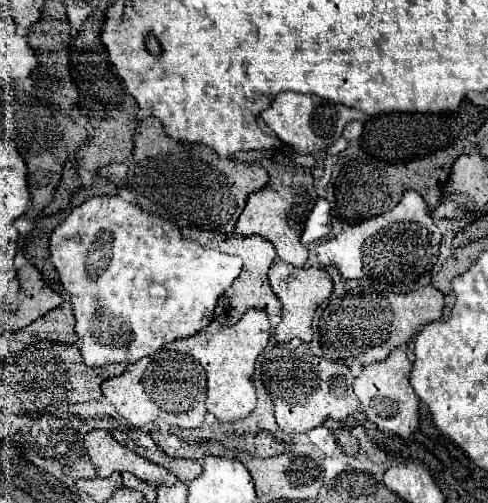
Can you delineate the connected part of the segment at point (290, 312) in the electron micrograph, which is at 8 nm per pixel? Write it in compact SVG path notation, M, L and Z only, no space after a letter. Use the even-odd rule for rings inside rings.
M277 261L271 267L269 281L271 281L271 287L273 287L275 295L283 303L283 321L281 321L281 325L289 325L289 323L291 325L293 323L299 323L299 325L305 323L307 325L307 323L311 323L309 319L313 319L313 309L317 309L319 303L323 303L333 291L331 275L325 269L315 269L315 267L299 269L299 267L293 267L289 263L283 263L283 261ZM289 319L297 319L297 321L289 321Z

